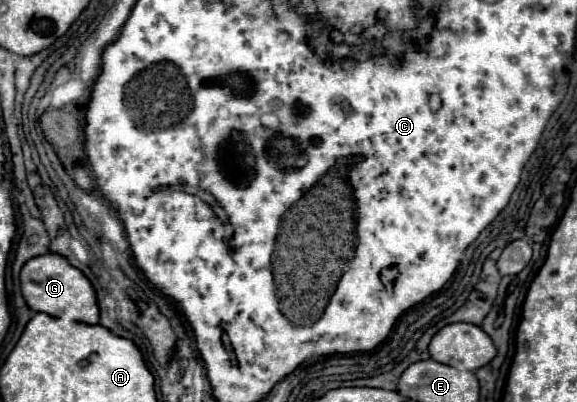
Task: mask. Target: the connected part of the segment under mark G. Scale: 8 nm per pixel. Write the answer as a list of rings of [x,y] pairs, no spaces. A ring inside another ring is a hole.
[[[44,254],[26,262],[20,272],[20,286],[26,304],[34,312],[44,312],[54,318],[70,318],[84,324],[98,324],[98,304],[92,284],[78,268],[70,266],[64,256]]]

